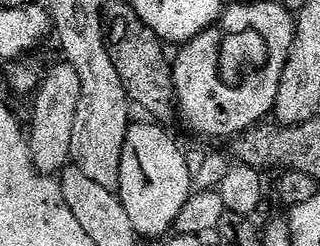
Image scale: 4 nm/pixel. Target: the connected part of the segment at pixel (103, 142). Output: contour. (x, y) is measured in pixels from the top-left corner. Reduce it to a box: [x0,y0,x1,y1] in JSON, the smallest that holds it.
[55,28,131,191]

